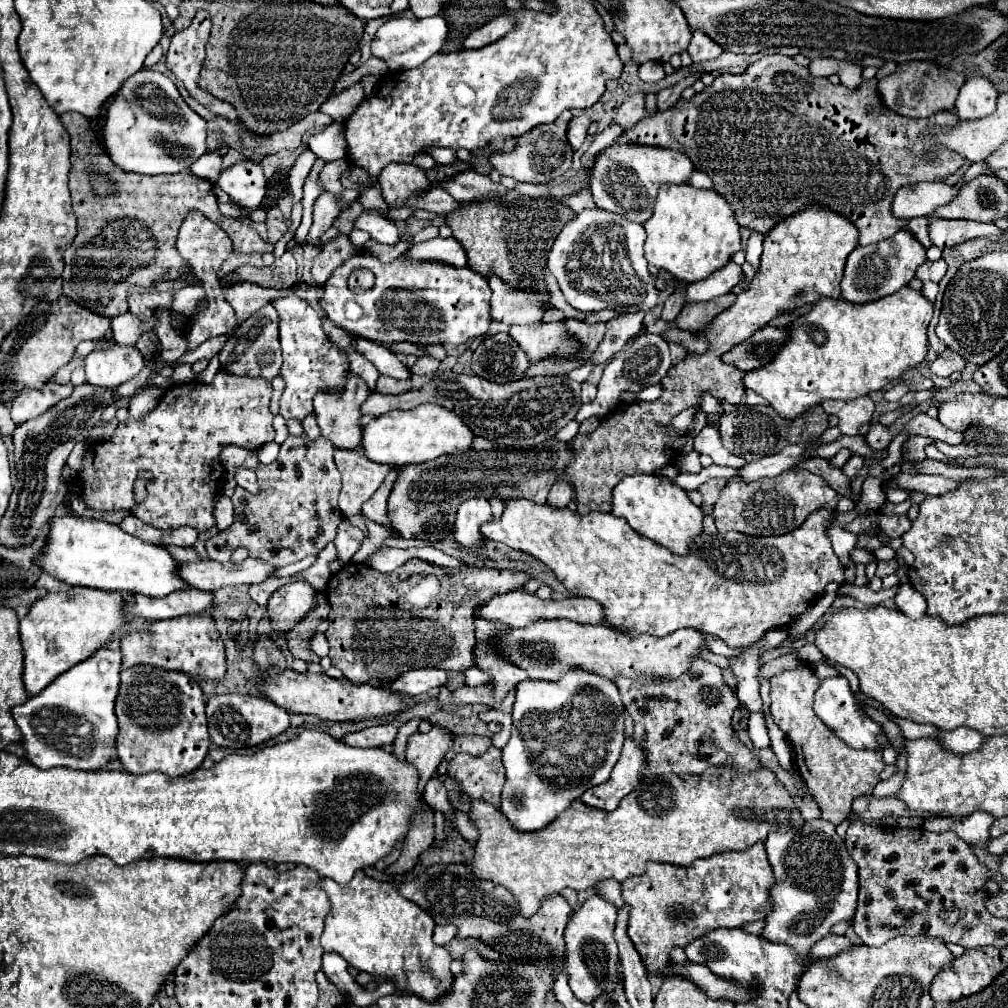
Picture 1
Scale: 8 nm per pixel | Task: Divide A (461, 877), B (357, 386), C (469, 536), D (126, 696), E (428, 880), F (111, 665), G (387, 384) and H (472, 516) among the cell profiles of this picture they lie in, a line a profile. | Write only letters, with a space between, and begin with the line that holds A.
A E
B
C H
D
F
G

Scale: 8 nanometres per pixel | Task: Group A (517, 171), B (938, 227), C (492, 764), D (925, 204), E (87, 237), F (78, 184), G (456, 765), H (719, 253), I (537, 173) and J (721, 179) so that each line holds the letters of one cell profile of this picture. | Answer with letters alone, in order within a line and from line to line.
A I
B
C G
D
E F
H
J

